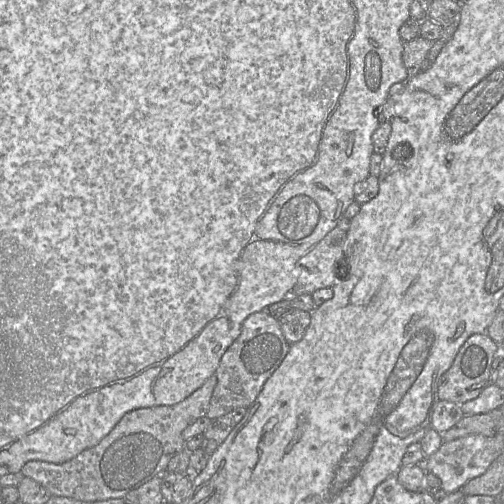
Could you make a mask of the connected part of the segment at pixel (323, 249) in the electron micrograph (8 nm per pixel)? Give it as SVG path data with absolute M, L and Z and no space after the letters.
M336 226L311 250L298 260L298 279L291 294L312 294L314 291L332 287L336 270L342 277L345 263L345 240L347 232Z

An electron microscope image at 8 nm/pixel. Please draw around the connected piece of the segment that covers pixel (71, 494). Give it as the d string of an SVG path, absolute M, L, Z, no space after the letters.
M213 375L177 404L133 409L97 445L62 463L28 461L20 473L38 482L52 496L85 502L121 498L163 474L170 459L185 449L183 431L198 418L206 416L216 383L217 378Z

